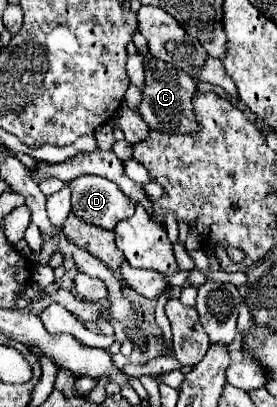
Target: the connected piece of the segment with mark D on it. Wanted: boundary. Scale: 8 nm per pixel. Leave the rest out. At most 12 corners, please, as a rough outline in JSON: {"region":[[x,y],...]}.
{"region":[[107,178],[69,182],[75,216],[105,230],[135,212]]}

